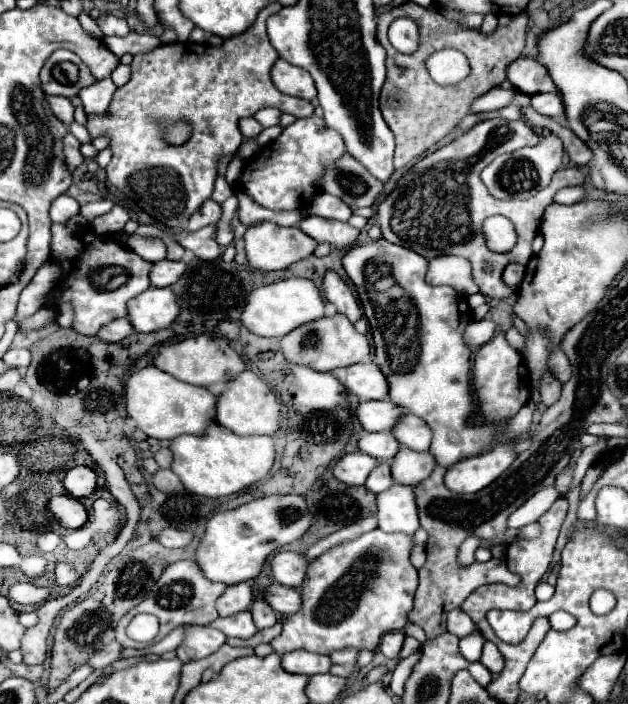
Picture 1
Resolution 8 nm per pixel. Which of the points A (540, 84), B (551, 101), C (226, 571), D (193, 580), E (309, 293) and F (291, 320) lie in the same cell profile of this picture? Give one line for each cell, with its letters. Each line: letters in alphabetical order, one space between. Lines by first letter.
A
B
C
D
E F

